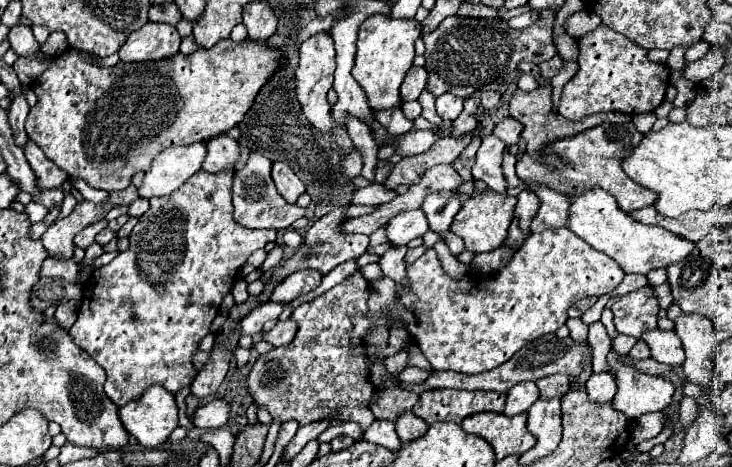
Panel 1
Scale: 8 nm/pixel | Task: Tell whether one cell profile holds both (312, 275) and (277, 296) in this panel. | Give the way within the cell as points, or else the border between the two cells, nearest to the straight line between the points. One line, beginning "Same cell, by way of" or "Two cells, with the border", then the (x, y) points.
Same cell, by way of (298, 278)

